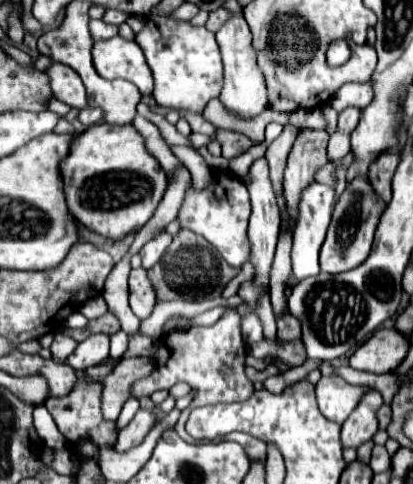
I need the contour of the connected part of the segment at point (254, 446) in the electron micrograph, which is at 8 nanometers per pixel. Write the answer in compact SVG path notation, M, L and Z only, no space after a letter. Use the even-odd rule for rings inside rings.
M230 433L228 435L228 441L240 443L246 449L246 455L248 455L250 463L256 463L256 461L264 461L266 459L266 445L260 443L258 439L254 439L254 437L246 435L246 433Z

